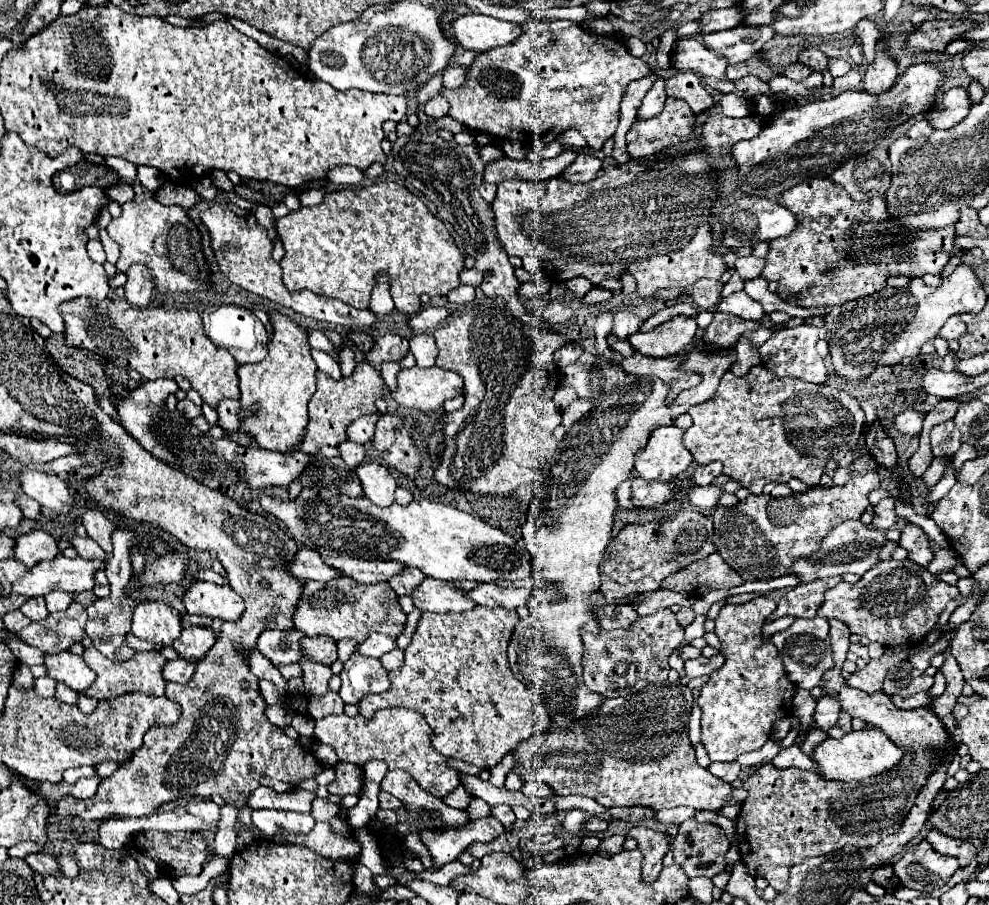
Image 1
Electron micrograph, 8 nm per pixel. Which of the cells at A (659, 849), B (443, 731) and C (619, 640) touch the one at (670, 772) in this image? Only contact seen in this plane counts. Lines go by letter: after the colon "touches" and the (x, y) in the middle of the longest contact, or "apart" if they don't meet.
A: apart
B: touches (523, 740)
C: touches (636, 692)

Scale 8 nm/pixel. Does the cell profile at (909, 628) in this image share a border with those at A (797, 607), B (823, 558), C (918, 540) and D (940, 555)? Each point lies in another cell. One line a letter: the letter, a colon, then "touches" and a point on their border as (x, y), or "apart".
A: touches (824, 596)
B: touches (870, 568)
C: touches (915, 562)
D: touches (929, 571)

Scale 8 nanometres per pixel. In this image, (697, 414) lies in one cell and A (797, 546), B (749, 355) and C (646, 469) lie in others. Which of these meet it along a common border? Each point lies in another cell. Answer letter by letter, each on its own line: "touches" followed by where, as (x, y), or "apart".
A: touches (766, 484)
B: touches (746, 374)
C: touches (686, 446)

